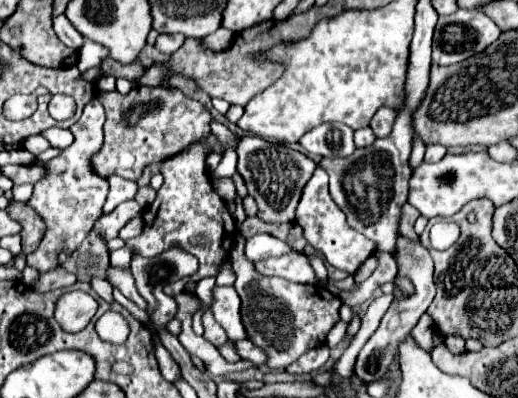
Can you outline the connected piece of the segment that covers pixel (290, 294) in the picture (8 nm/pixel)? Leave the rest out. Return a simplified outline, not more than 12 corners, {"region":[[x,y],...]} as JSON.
{"region":[[230,260],[248,338],[286,368],[326,342],[342,300]]}

